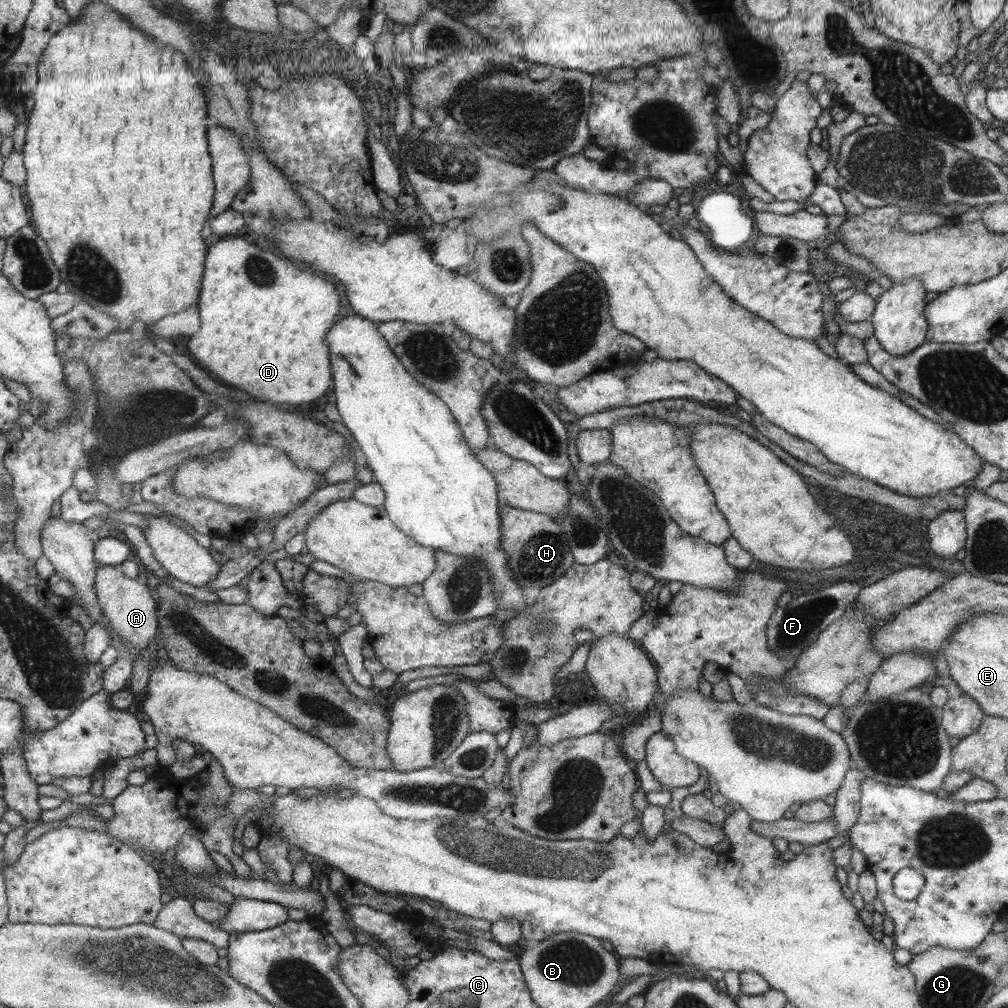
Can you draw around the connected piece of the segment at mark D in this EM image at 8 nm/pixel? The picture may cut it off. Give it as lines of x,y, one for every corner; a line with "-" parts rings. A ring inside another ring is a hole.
227,236
212,244
205,253
197,298
199,304
196,304
201,324
197,334
193,334
187,342
187,348
197,364
225,384
237,386
253,398
277,402
279,407
299,409
303,404
317,400
331,384
332,372
327,370
330,360
323,336
337,316
339,296
331,284
303,270
307,269
281,260
237,236

